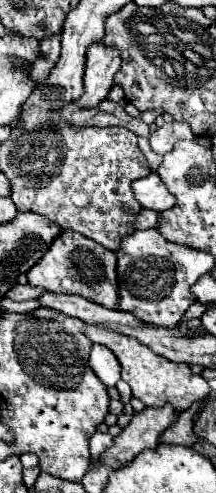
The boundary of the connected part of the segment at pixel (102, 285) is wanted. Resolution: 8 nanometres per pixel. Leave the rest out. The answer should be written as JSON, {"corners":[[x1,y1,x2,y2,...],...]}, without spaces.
{"corners":[[65,229,51,243,49,251,31,267,27,273,29,285,43,287,53,293,73,293,81,295,97,305,107,309,119,309,119,285,117,285,117,257,113,251,105,249,101,243,91,241,89,237]]}

